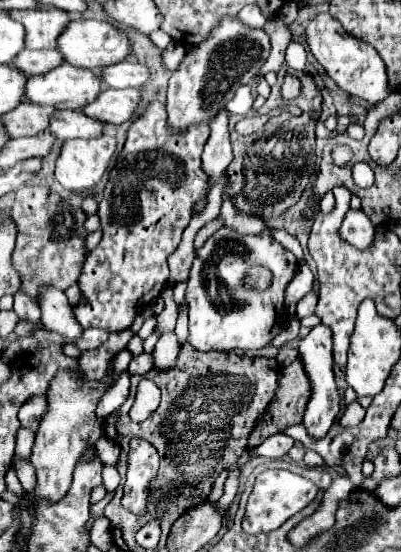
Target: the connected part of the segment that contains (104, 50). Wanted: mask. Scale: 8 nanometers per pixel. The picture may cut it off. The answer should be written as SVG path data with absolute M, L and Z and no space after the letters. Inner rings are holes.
M75 16L65 28L65 32L59 36L59 52L63 54L65 62L99 72L103 70L103 66L113 66L115 62L127 60L131 56L131 42L123 30L109 22L85 20L81 16Z

